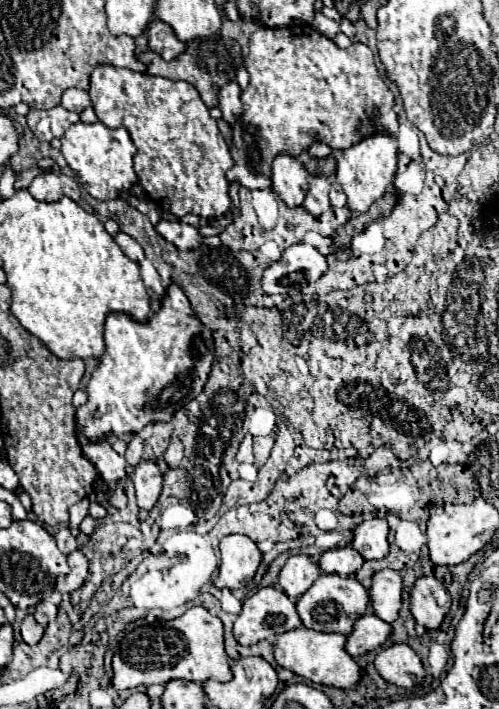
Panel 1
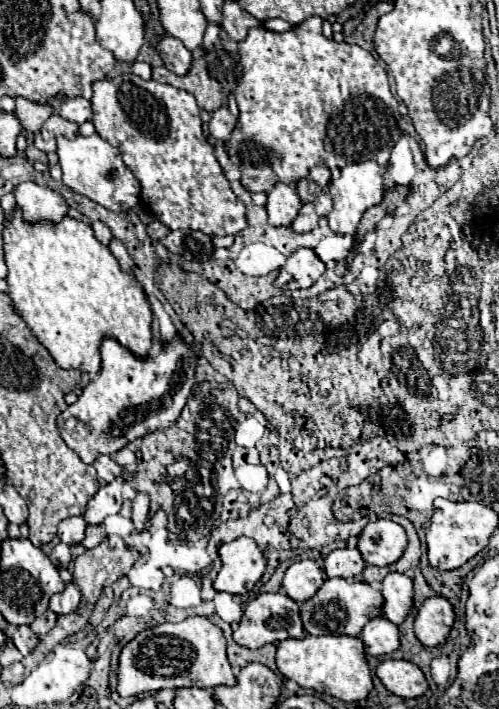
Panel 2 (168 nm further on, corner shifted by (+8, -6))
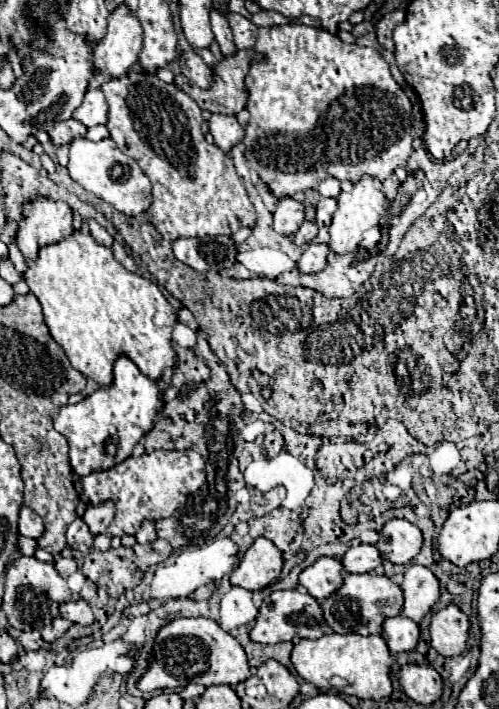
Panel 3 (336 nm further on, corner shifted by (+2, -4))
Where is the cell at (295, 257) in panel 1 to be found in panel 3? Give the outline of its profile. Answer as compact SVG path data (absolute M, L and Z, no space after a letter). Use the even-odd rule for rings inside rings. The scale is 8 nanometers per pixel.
M309 244L309 248L303 252L301 260L297 262L299 270L305 274L313 274L319 272L327 266L327 244Z

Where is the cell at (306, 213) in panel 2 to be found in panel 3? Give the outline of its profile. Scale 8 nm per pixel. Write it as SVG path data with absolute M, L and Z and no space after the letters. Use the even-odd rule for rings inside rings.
M303 222L299 232L293 236L293 242L297 246L303 246L303 244L309 244L315 236L317 236L317 224L315 222Z

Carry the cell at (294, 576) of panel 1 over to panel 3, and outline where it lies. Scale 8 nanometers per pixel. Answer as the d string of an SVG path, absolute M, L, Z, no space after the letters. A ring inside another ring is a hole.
M319 558L315 564L301 572L299 584L305 586L311 596L323 600L341 588L343 574L343 566L337 558Z

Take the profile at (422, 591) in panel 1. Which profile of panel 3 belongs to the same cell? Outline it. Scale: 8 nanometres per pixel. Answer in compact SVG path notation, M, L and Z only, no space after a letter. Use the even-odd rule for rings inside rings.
M449 604L433 616L429 632L431 646L441 656L459 656L467 644L469 618L459 610L459 606Z

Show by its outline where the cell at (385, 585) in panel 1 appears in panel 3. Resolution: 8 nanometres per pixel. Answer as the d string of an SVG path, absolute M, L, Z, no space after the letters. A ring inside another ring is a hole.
M411 566L405 572L401 590L405 592L403 614L415 622L419 622L441 596L437 576L425 566Z

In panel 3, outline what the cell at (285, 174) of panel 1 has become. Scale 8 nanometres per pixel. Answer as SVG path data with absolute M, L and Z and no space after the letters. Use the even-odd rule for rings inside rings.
M281 198L277 202L277 210L273 212L273 230L283 236L293 236L301 222L305 220L303 204L295 198Z

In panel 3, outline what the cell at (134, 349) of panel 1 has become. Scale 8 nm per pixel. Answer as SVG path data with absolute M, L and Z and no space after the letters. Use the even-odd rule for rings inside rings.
M119 356L115 362L115 378L107 388L99 388L79 404L67 404L55 418L55 430L69 442L69 462L75 474L89 476L99 470L109 470L131 456L133 446L149 432L161 410L161 392L157 382L139 372L127 358Z

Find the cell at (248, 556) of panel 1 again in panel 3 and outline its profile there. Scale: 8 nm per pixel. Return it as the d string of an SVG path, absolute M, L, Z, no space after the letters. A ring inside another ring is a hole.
M257 538L231 574L231 584L245 590L263 590L273 584L283 568L283 552L267 538Z

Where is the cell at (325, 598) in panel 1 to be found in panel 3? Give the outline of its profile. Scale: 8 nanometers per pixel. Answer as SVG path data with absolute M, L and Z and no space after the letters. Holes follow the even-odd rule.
M347 574L345 584L337 590L337 594L329 596L323 604L325 622L331 630L339 634L379 634L385 618L393 618L403 608L403 590L385 574Z

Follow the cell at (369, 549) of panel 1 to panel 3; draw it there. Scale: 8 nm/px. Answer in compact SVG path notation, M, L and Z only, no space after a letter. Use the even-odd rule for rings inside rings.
M389 520L379 534L381 538L375 546L379 548L381 556L393 564L411 562L423 546L421 530L407 520Z

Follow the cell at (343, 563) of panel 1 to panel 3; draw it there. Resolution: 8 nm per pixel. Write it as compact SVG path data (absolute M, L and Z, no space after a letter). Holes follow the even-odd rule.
M357 544L347 550L347 554L343 556L341 562L347 572L363 574L363 572L373 572L383 562L383 558L381 558L381 552L377 550L377 546Z

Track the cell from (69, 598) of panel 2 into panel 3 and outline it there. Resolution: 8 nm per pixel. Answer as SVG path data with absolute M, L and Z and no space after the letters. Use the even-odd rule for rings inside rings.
M77 600L77 602L67 602L63 604L61 608L61 616L75 622L75 624L81 624L81 626L89 626L93 624L95 616L91 612L91 606L85 602L85 600Z

